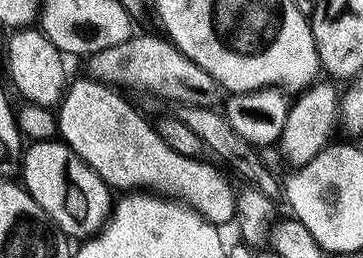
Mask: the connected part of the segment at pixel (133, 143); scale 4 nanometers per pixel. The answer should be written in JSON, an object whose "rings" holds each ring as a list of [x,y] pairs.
{"rings":[[[84,79],[85,81],[77,81],[68,86],[65,91],[64,97],[61,98],[61,103],[59,108],[56,110],[56,118],[57,118],[57,129],[59,132],[60,140],[64,141],[66,145],[71,147],[71,151],[75,151],[75,155],[79,155],[79,159],[83,159],[84,161],[91,166],[91,168],[99,174],[100,177],[103,178],[106,185],[109,186],[110,190],[113,191],[156,191],[158,194],[164,195],[169,199],[180,199],[185,202],[186,205],[190,205],[196,213],[201,213],[206,217],[212,225],[216,225],[218,227],[225,227],[225,224],[232,222],[236,215],[236,201],[238,190],[233,187],[232,183],[228,181],[227,178],[224,177],[223,174],[220,173],[219,170],[216,169],[218,166],[216,164],[208,165],[205,161],[200,161],[197,157],[188,157],[185,153],[180,153],[177,149],[172,149],[171,146],[168,145],[167,142],[164,141],[163,138],[160,137],[159,134],[153,130],[153,125],[148,121],[147,118],[144,117],[143,114],[140,113],[139,110],[136,109],[135,106],[132,105],[131,102],[128,101],[125,97],[120,97],[118,90],[116,88],[110,87],[104,81],[98,81],[96,79]]]}

